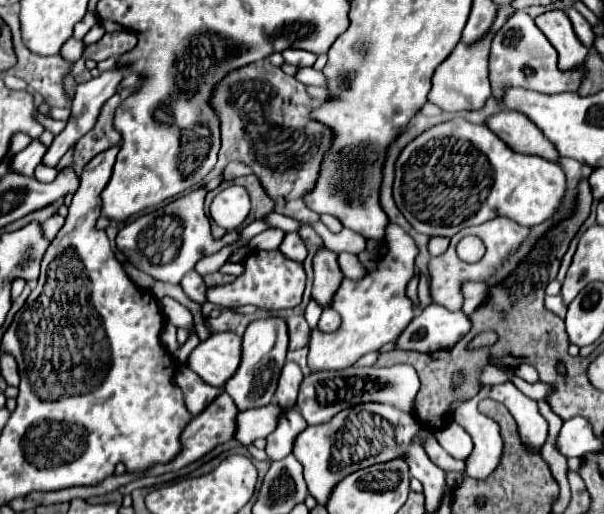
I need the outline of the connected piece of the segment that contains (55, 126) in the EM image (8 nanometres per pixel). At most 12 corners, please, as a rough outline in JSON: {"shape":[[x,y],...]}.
{"shape":[[41,113],[36,114],[38,121],[55,135],[66,126],[66,121],[53,121]]}

